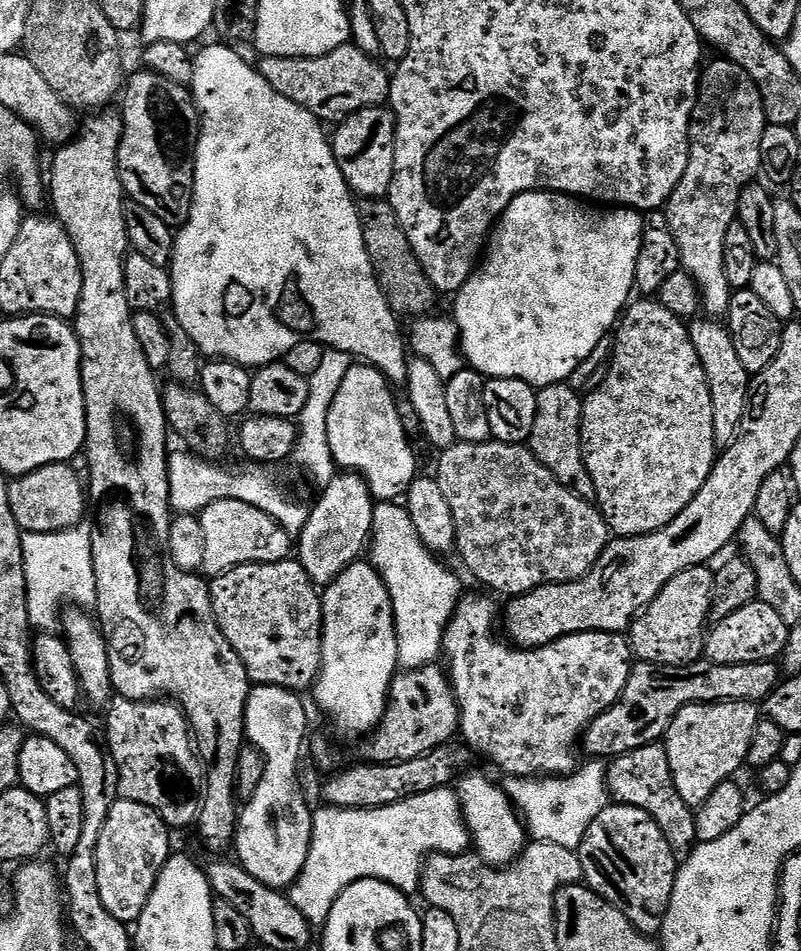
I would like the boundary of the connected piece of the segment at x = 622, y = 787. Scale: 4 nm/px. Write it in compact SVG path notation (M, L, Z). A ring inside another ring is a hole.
M663 743L647 744L615 757L608 764L608 790L615 803L646 810L650 818L654 818L654 822L668 839L677 861L683 862L690 858L698 843L695 834L696 812L686 802L682 802L682 794L678 794L674 786L674 778L670 774L670 758Z

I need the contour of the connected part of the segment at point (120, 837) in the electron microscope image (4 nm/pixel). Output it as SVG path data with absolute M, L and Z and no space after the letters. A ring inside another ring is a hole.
M117 798L114 806L110 806L110 818L106 818L106 826L102 826L102 838L98 838L96 861L98 862L98 895L102 903L118 922L132 926L139 920L142 910L146 910L146 902L150 902L150 894L158 882L158 874L168 860L168 835L170 829L162 822L162 818L154 810L142 806L138 802L130 802Z

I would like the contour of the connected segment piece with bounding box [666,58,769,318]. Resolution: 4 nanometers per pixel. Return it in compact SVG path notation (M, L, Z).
M717 58L712 65L705 67L700 74L700 92L696 95L696 108L692 111L692 121L688 131L688 165L682 182L670 194L666 205L666 215L674 242L678 242L680 267L688 272L700 291L702 312L708 318L727 317L733 289L726 282L726 265L723 264L726 247L726 230L737 223L742 190L757 179L760 172L762 154L762 134L769 122L763 108L763 96L759 93L750 74L725 58Z

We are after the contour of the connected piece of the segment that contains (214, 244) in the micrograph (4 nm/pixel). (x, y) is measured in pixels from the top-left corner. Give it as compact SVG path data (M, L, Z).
M224 42L215 43L209 48L202 49L200 53L198 51L195 53L194 78L190 85L192 99L196 102L196 111L199 112L202 121L202 131L200 141L196 143L196 181L192 195L192 209L184 227L179 229L176 249L170 265L171 307L176 313L182 330L186 330L190 338L194 338L194 342L205 357L229 360L249 370L264 368L268 364L283 361L287 353L294 346L298 346L302 338L344 336L343 351L354 358L359 358L363 363L372 364L385 376L389 384L407 385L410 356L406 351L406 336L403 331L400 333L401 321L386 302L376 281L370 254L362 238L360 209L346 178L342 178L342 170L338 170L338 162L334 158L329 133L324 133L325 125L317 116L310 114L310 110L298 106L298 102L290 102L290 98L282 98L282 94L278 94L278 90L274 90L274 86L270 86L270 82L262 78L259 70L253 65L251 68L236 53L239 51L235 47Z

